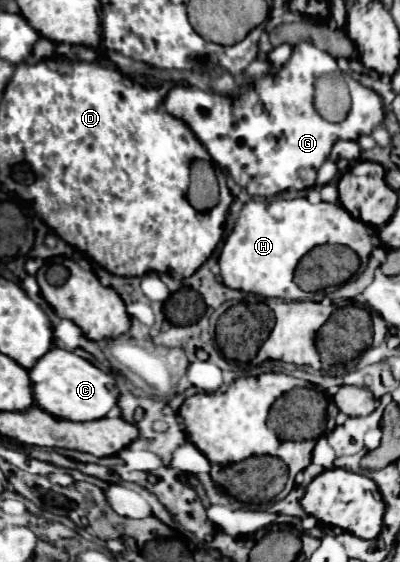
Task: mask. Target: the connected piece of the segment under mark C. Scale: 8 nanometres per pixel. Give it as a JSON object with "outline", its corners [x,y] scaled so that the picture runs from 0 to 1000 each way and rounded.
{"outline":[[[140,616],[125,619],[70,658],[70,665],[75,665],[90,722],[150,747],[220,751],[220,747],[260,744],[270,730],[290,722],[290,712],[295,712],[295,690],[280,665],[265,665],[250,655],[230,651],[220,641]]]}

